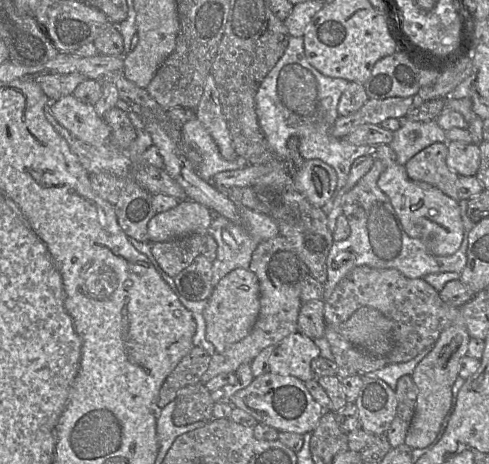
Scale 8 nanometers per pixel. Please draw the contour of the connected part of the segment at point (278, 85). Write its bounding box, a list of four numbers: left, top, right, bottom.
[255,36,374,190]

